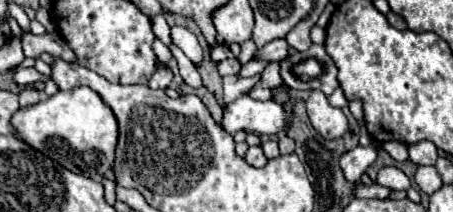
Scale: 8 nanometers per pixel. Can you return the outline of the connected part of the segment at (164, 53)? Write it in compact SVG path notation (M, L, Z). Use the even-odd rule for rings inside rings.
M155 40L153 50L155 50L155 54L157 54L157 58L159 58L159 62L161 62L161 64L167 64L167 62L173 58L173 54L171 54L169 46L165 46L161 40Z

